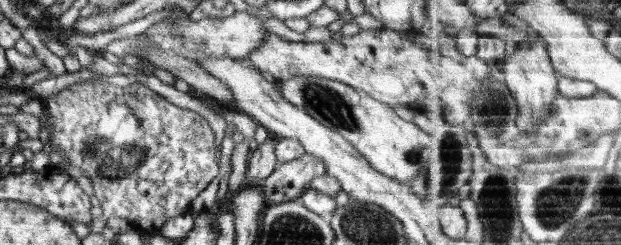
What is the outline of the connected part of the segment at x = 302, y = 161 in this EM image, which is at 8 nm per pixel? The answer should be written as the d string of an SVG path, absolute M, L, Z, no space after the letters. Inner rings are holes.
M303 154L278 166L258 183L267 205L298 200L313 178L325 174L325 166L317 159Z

